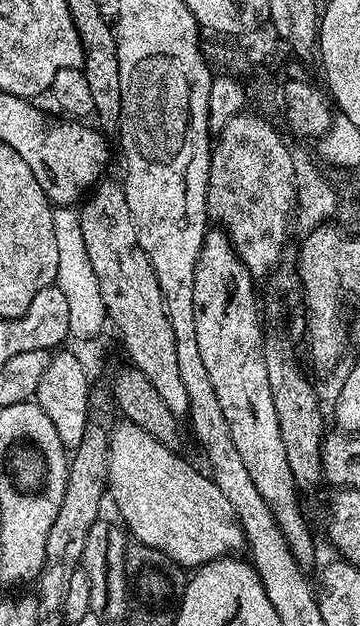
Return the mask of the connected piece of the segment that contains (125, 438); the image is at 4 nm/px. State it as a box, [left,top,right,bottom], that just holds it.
[108,422,244,569]

